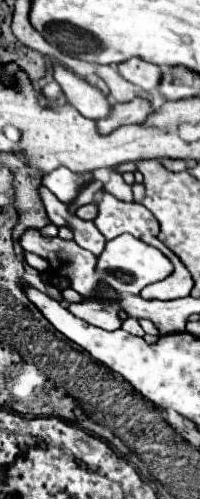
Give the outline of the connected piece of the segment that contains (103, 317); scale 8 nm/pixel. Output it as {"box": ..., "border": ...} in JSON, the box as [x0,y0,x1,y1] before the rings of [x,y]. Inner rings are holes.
{"box":[69,300,121,330],"border":[[[83,300],[77,304],[69,304],[69,312],[97,328],[103,330],[117,330],[121,328],[121,318],[117,316],[117,308],[107,304],[101,306],[99,302],[91,302],[91,300]]]}

